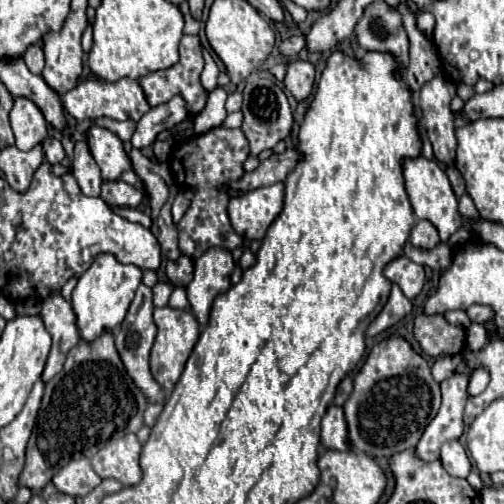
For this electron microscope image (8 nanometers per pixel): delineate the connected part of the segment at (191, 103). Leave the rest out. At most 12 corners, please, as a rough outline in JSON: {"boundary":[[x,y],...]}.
{"boundary":[[196,35],[180,41],[180,61],[138,79],[150,107],[182,97],[196,117],[208,99]]}

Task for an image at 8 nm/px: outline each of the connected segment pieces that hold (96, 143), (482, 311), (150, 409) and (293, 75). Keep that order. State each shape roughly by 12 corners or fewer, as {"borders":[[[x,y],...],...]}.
{"borders":[[[92,125],[86,131],[90,155],[104,181],[130,169],[122,141]],[[472,305],[466,313],[472,323],[494,317],[492,307]],[[148,405],[144,411],[144,423],[154,427],[162,405]],[[290,61],[284,85],[296,101],[310,97],[316,69]]]}

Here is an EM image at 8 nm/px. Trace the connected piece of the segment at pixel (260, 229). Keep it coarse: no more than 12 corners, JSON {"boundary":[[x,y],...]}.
{"boundary":[[284,183],[230,199],[228,217],[244,239],[264,239],[280,215]]}

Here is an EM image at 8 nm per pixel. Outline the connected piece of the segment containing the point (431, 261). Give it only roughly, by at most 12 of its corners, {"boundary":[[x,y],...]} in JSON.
{"boundary":[[406,241],[404,255],[414,263],[446,271],[452,249],[438,243],[434,249],[420,249]]}

